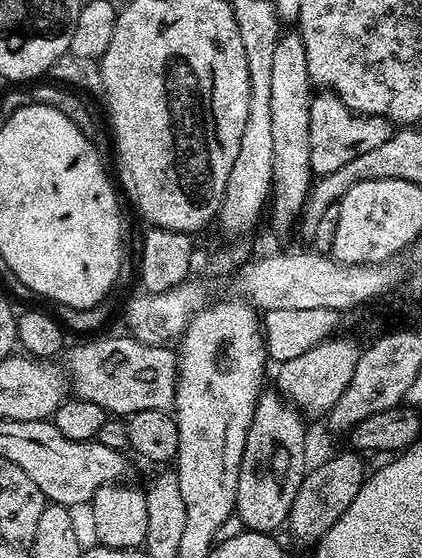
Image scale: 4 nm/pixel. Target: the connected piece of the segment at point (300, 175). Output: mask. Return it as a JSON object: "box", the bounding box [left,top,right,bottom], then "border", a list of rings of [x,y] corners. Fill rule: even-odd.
{"box":[270,31,314,232],"border":[[[299,31],[283,33],[274,46],[274,66],[270,77],[270,123],[274,137],[274,170],[272,171],[272,193],[270,212],[272,224],[280,232],[297,227],[300,211],[308,190],[314,180],[310,166],[310,102],[314,85],[306,70],[306,46],[302,46]]]}

